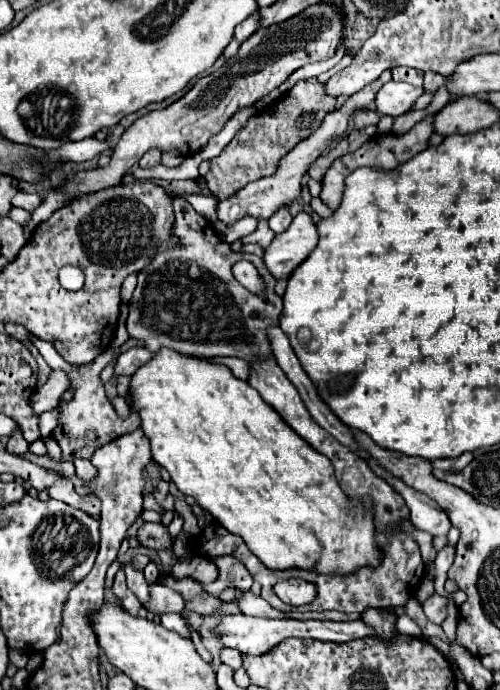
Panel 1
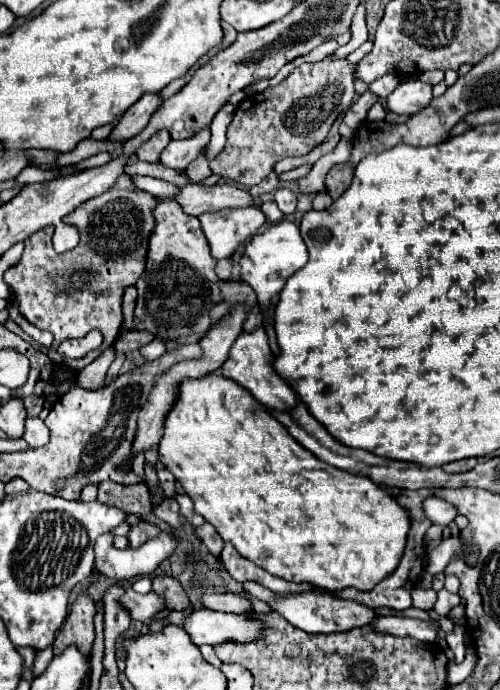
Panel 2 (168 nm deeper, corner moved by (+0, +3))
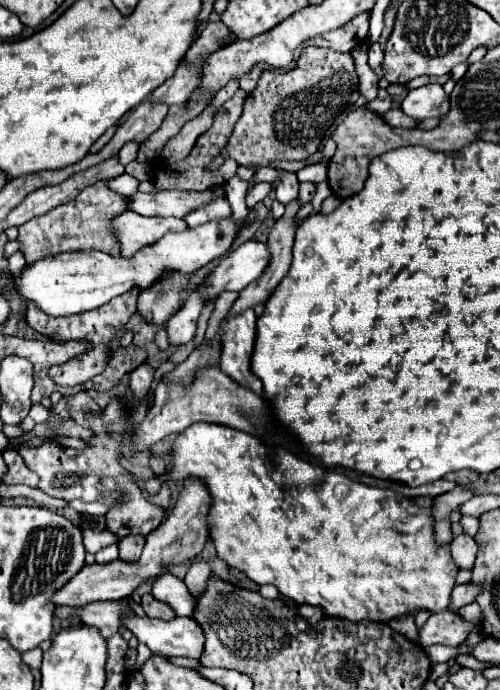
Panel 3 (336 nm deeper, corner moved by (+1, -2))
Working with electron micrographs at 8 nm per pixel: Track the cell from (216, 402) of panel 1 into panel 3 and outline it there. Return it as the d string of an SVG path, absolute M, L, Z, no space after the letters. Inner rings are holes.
M197 422L191 424L189 428L185 428L185 432L177 434L173 448L171 448L171 472L167 474L167 480L171 482L185 482L189 478L195 478L199 482L205 484L209 496L211 496L211 506L209 506L209 514L207 514L207 524L209 524L209 532L211 532L211 540L215 544L217 556L221 560L225 560L229 566L235 566L243 572L247 572L247 576L257 582L257 584L273 584L281 596L291 598L297 604L313 604L313 606L321 606L325 610L327 616L335 616L335 618L345 618L351 622L359 622L359 620L373 620L373 622L387 622L391 618L403 616L407 612L413 610L431 610L431 612L443 612L449 606L449 596L451 590L455 586L455 576L457 576L457 566L451 560L449 554L449 546L437 546L433 540L433 518L431 518L431 510L429 508L419 508L413 504L411 498L391 492L387 488L373 488L355 480L349 480L347 476L339 474L339 472L331 472L331 470L323 470L321 466L309 464L307 460L301 460L297 454L289 452L287 448L281 446L271 446L265 444L263 440L259 440L257 436L245 434L245 432L237 432L235 428L223 426L223 424L209 424L209 422Z

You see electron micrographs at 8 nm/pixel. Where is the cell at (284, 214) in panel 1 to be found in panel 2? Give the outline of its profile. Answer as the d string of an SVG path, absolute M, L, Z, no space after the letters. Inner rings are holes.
M288 187L276 189L274 201L276 201L276 205L280 207L280 211L282 211L284 215L294 213L294 209L296 209L296 193L294 193L292 189L288 189Z

